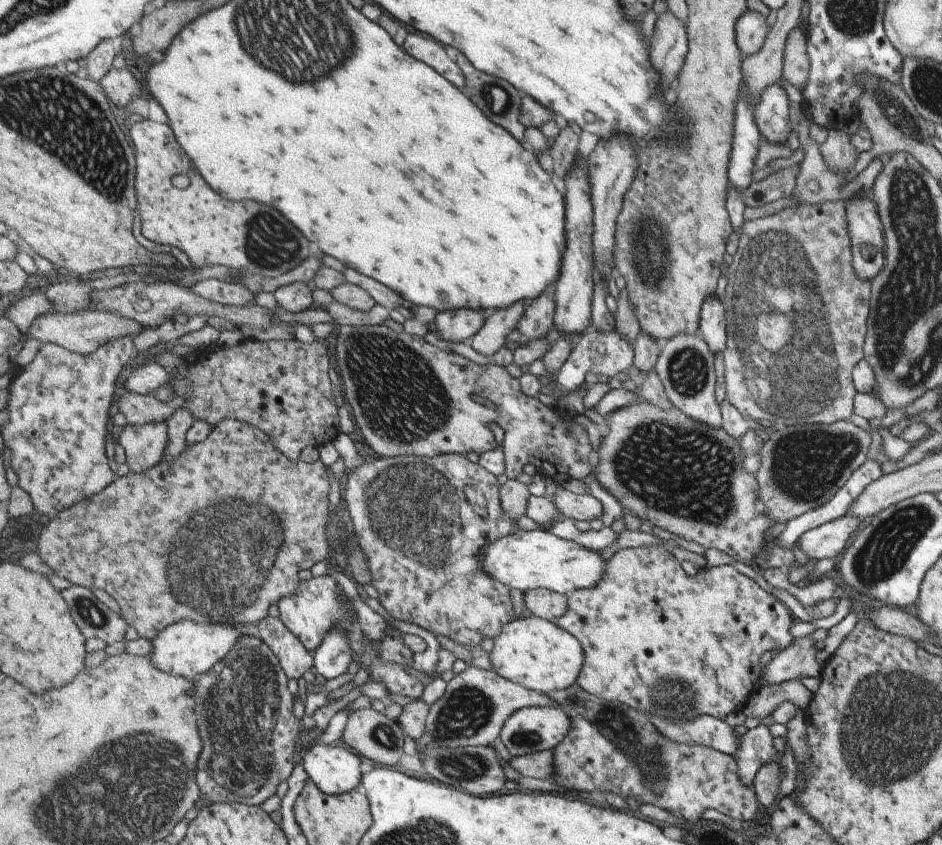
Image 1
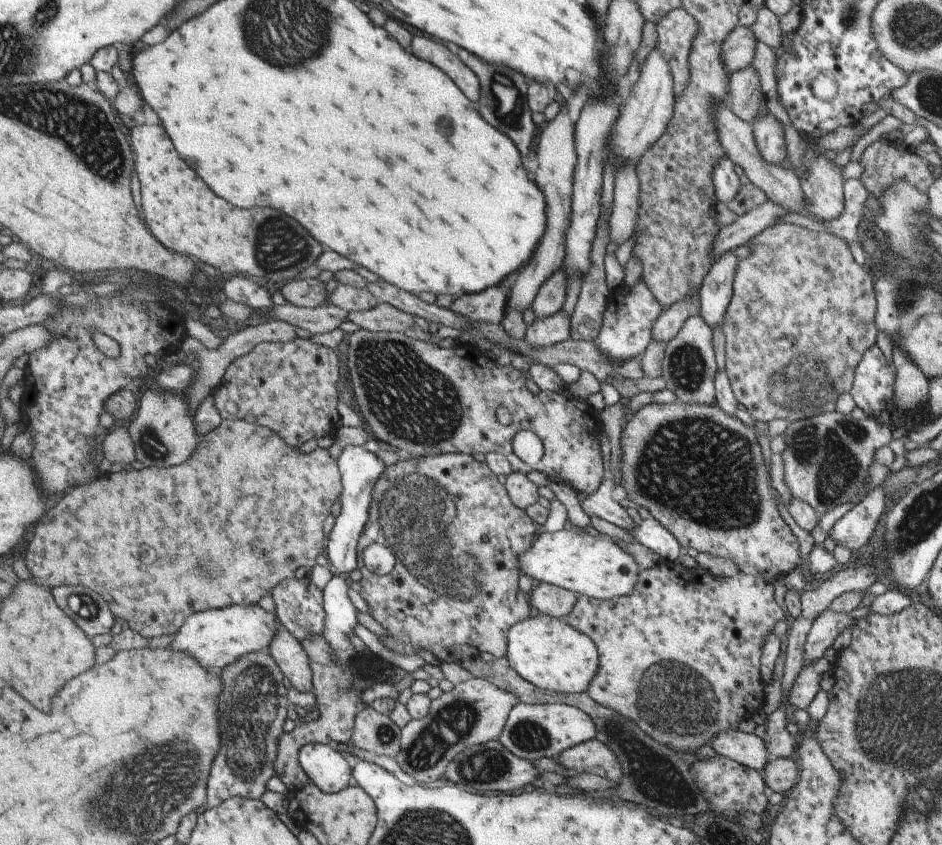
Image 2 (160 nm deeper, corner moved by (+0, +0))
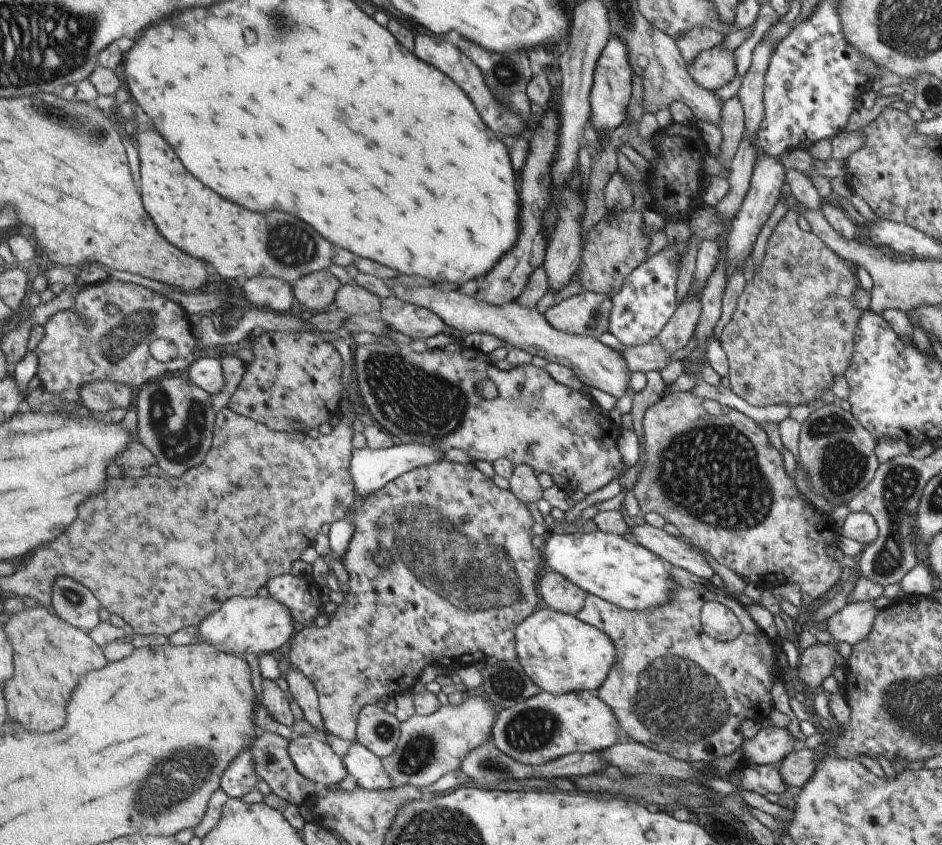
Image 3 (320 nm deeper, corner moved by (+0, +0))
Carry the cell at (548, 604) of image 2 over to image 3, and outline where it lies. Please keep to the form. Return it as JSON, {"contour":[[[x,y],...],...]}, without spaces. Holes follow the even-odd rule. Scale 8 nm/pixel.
{"contour":[[[549,569],[542,577],[541,598],[546,606],[559,612],[576,615],[587,604],[589,593],[563,573]]]}

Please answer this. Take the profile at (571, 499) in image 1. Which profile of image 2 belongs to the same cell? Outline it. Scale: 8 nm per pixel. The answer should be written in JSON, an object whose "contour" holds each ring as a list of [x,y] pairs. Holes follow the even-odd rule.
{"contour":[[[609,471],[600,490],[588,496],[581,503],[582,507],[587,516],[601,517],[631,533],[636,525],[631,521],[626,508],[623,508],[619,501],[613,500],[613,490],[615,490],[615,480],[613,480],[613,472]]]}

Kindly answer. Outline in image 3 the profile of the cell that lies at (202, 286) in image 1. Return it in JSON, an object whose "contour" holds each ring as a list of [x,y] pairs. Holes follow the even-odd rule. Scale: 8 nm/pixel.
{"contour":[[[251,277],[243,285],[245,300],[253,307],[275,312],[294,311],[294,285],[277,277]]]}

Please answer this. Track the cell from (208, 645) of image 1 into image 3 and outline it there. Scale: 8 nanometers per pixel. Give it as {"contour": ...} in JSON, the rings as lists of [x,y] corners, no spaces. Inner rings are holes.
{"contour":[[[235,595],[221,610],[209,615],[199,626],[201,642],[213,643],[221,651],[243,654],[269,653],[285,647],[299,629],[292,610],[275,597]]]}

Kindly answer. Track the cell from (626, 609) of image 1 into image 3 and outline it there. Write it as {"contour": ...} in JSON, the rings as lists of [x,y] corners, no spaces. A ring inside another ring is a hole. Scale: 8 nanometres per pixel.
{"contour":[[[677,586],[674,589],[674,596],[672,597],[671,603],[668,603],[663,607],[655,607],[654,609],[647,608],[643,611],[630,611],[621,608],[600,596],[589,594],[585,608],[576,615],[582,621],[603,629],[616,642],[616,647],[618,648],[617,662],[612,668],[608,679],[602,684],[601,688],[596,690],[596,692],[597,696],[601,697],[607,704],[610,704],[613,707],[613,712],[615,712],[615,716],[619,719],[621,730],[628,740],[643,744],[647,748],[668,754],[669,756],[679,760],[709,763],[714,761],[716,758],[729,756],[735,749],[739,748],[744,741],[739,730],[739,726],[741,726],[741,722],[743,722],[743,720],[751,719],[755,722],[761,722],[769,716],[769,712],[771,712],[771,709],[773,708],[770,690],[772,689],[774,681],[779,678],[781,669],[777,664],[775,652],[773,652],[773,646],[769,644],[769,637],[767,637],[767,635],[759,629],[751,617],[749,617],[747,610],[745,610],[738,601],[730,598],[721,589],[715,586],[700,589]],[[707,601],[718,602],[719,604],[726,606],[729,610],[731,610],[731,612],[733,612],[733,614],[735,614],[737,620],[740,622],[741,632],[733,638],[733,640],[716,641],[703,632],[700,625],[700,610],[702,604],[705,604]]]}

